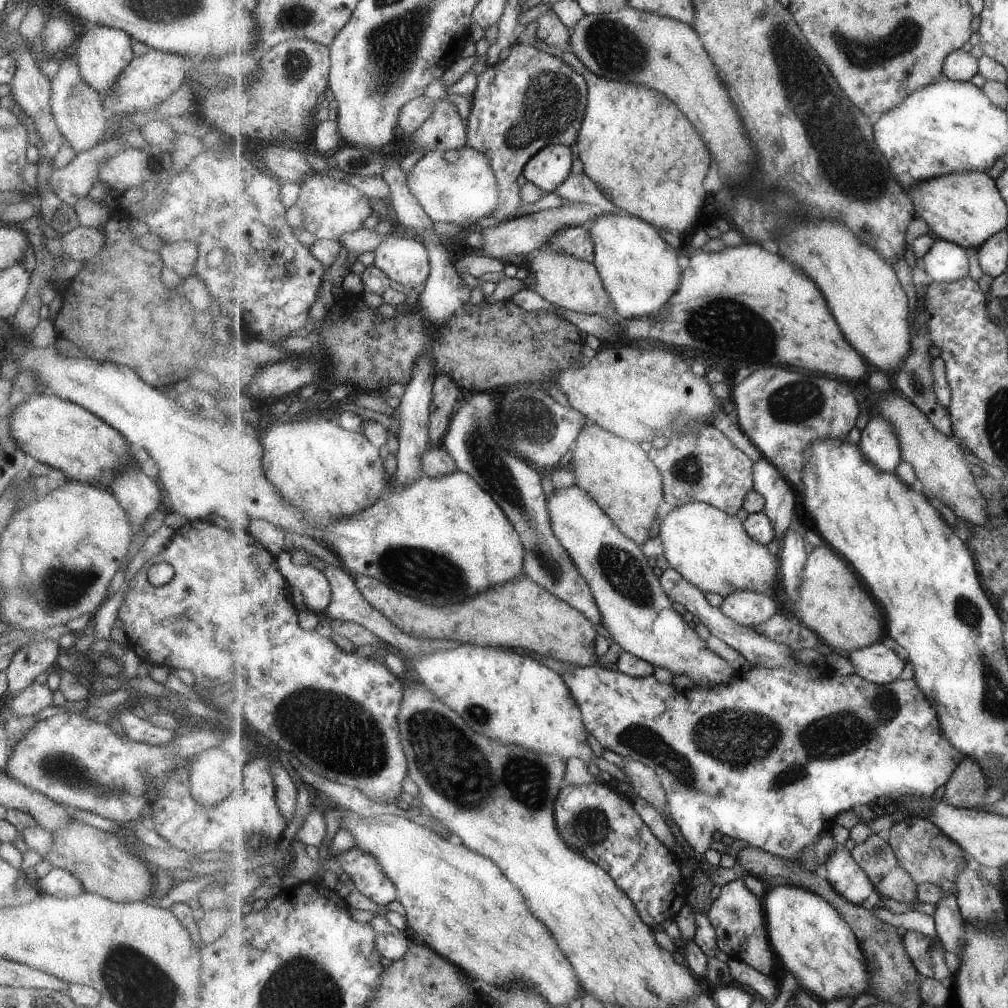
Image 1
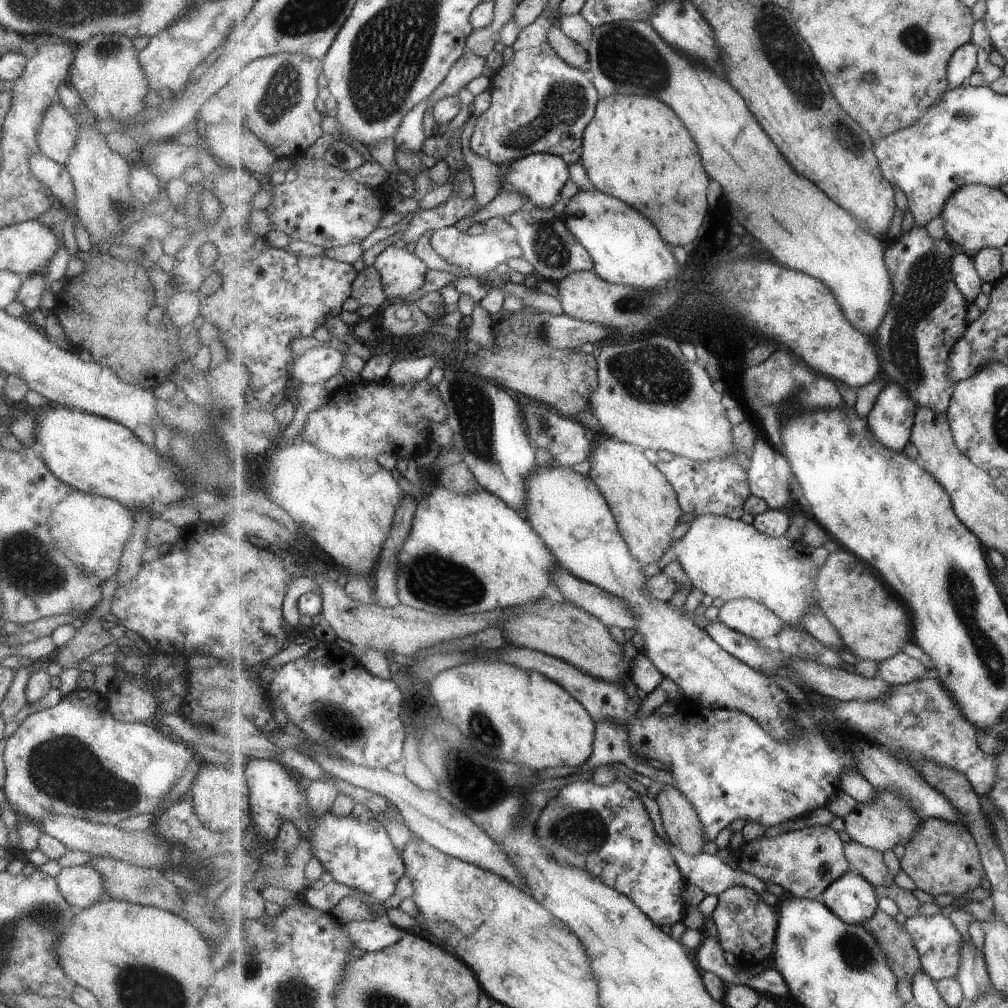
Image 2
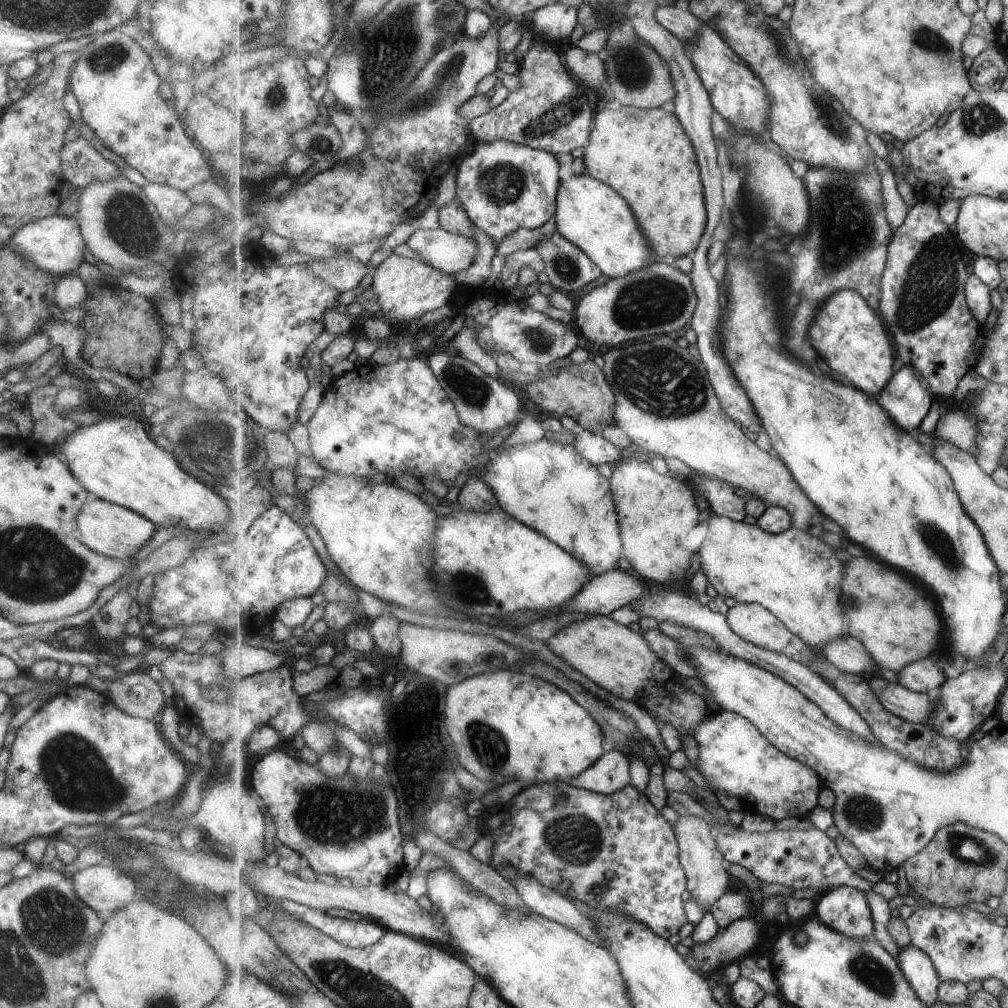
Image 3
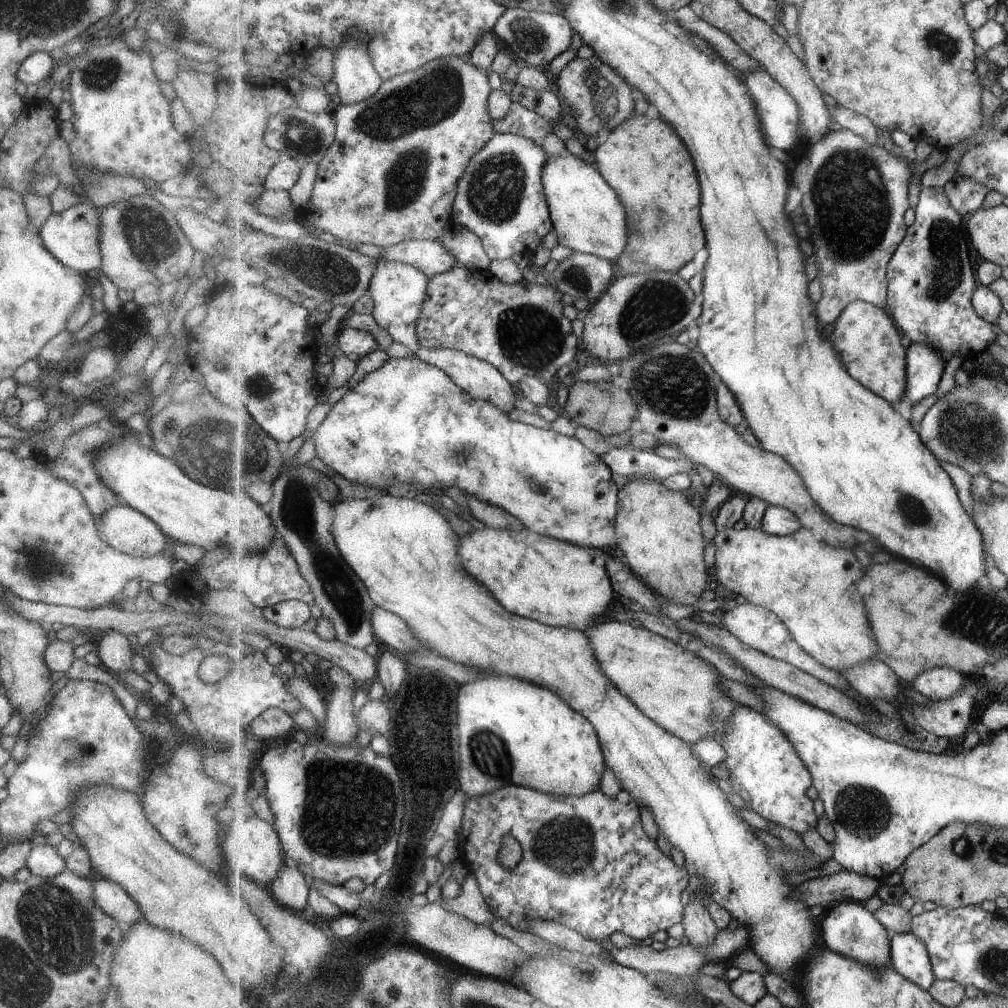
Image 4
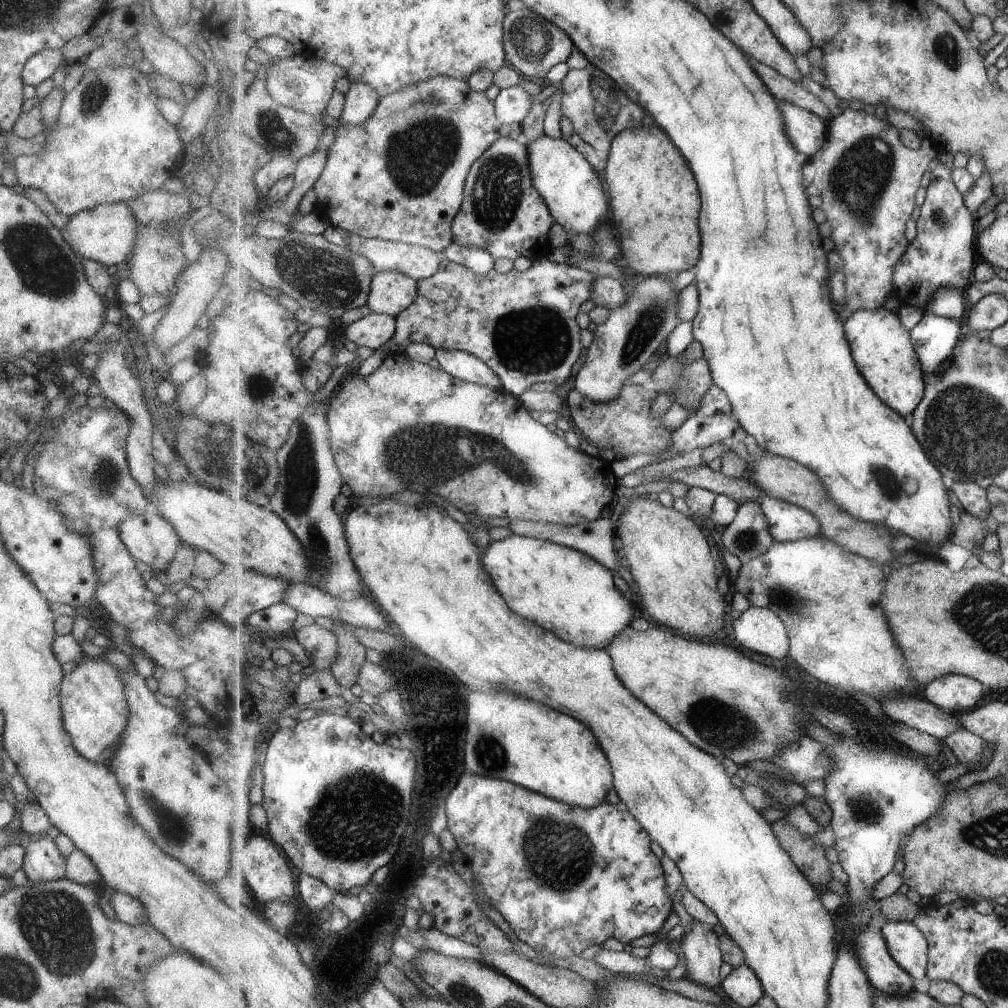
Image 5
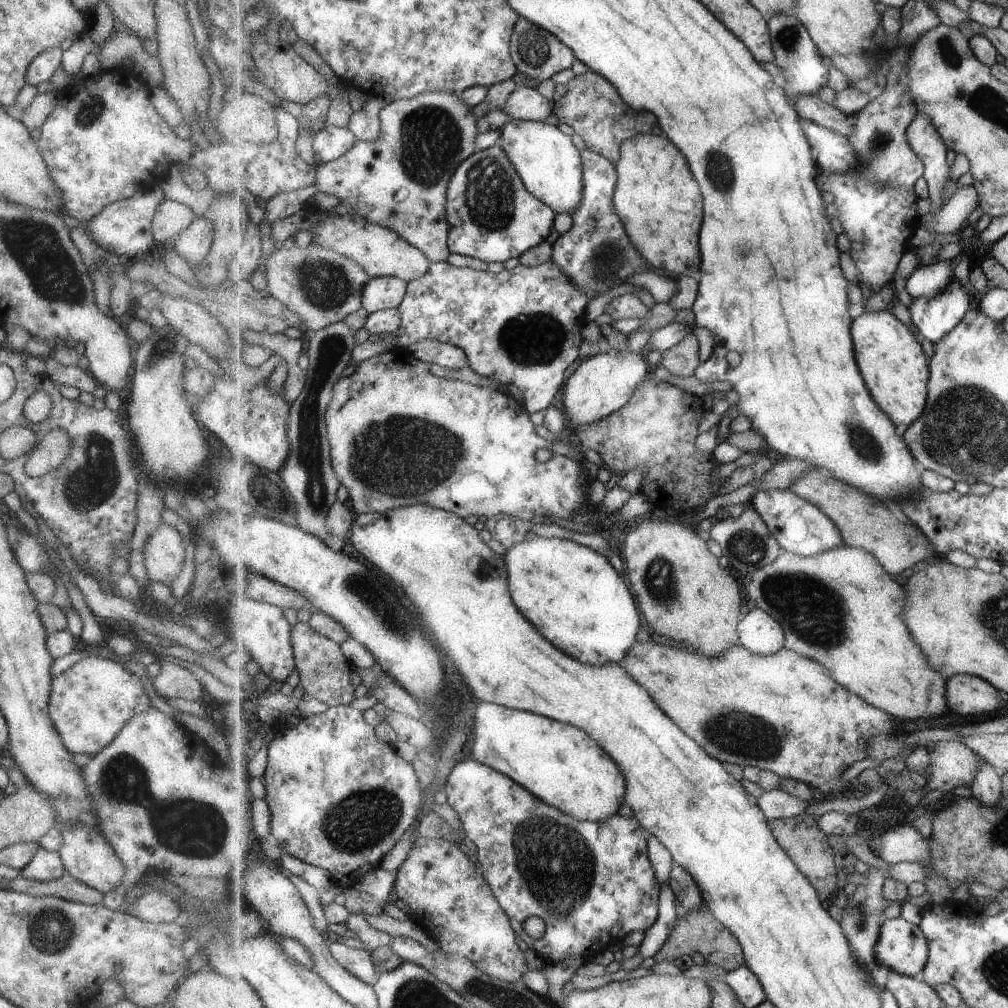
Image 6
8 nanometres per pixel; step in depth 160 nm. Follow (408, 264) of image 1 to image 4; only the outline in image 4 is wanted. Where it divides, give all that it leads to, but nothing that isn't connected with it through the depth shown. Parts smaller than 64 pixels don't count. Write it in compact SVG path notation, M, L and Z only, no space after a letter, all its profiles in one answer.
M381 259L370 282L369 291L375 301L374 317L379 326L388 330L397 343L403 343L413 352L423 348L420 343L417 325L423 312L424 302L428 299L430 277L421 269L405 263Z

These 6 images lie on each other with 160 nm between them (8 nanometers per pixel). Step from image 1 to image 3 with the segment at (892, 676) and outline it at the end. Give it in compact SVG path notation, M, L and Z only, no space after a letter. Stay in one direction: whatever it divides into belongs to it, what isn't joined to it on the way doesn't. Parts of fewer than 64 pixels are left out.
M936 660L911 663L897 674L899 684L918 693L933 693L946 683L947 676Z

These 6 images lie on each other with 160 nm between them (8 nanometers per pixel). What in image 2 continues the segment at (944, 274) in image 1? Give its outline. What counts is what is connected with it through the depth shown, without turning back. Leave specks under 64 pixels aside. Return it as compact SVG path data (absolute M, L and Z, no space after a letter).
M955 252L951 262L953 276L960 291L965 295L968 304L975 306L975 300L981 296L984 280L977 272L973 258L963 252Z

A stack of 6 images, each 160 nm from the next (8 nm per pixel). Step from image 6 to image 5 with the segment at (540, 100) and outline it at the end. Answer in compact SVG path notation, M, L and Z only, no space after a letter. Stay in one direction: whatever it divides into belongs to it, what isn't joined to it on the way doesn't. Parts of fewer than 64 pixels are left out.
M514 86L500 90L494 100L494 107L498 119L507 127L523 122L529 116L534 102L529 90L523 86Z

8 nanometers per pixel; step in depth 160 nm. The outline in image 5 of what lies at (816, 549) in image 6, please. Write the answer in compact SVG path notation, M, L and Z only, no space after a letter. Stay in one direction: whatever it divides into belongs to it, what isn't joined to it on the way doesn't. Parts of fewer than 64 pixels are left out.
M767 494L760 505L776 541L788 543L822 536L820 520L806 508Z

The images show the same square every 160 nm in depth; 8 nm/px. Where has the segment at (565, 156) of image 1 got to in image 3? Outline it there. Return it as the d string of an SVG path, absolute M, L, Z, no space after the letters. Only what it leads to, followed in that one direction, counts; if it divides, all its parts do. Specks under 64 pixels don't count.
M505 139L494 140L493 143L475 143L473 150L465 154L457 164L457 169L455 170L454 182L456 185L456 198L459 199L460 205L463 206L464 211L467 212L469 218L473 221L473 224L477 229L485 231L493 240L497 246L497 250L502 243L502 240L512 232L519 230L520 228L526 228L535 230L543 225L546 225L549 220L553 219L556 213L556 208L558 207L558 190L559 185L562 183L561 176L561 164L557 162L554 153L538 149L526 144L516 143L513 141L506 141Z

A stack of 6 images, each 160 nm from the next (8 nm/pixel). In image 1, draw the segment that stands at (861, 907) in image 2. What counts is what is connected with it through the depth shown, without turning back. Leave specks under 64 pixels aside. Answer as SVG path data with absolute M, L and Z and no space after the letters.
M839 845L825 864L823 872L833 888L849 902L863 904L871 894L877 892L870 876L854 859L852 852Z

